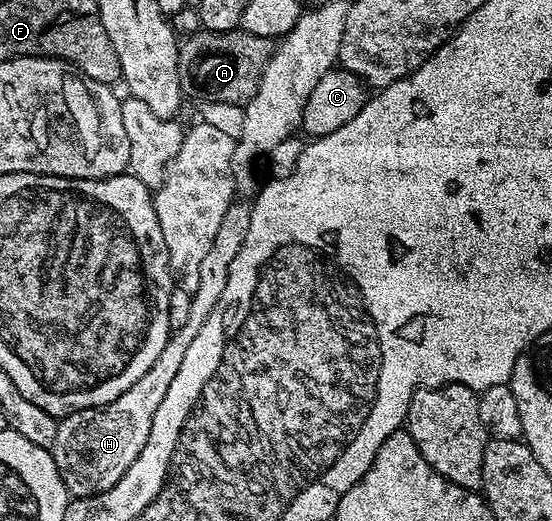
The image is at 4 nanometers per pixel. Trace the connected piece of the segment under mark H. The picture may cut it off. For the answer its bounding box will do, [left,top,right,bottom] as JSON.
[52,200,250,498]

